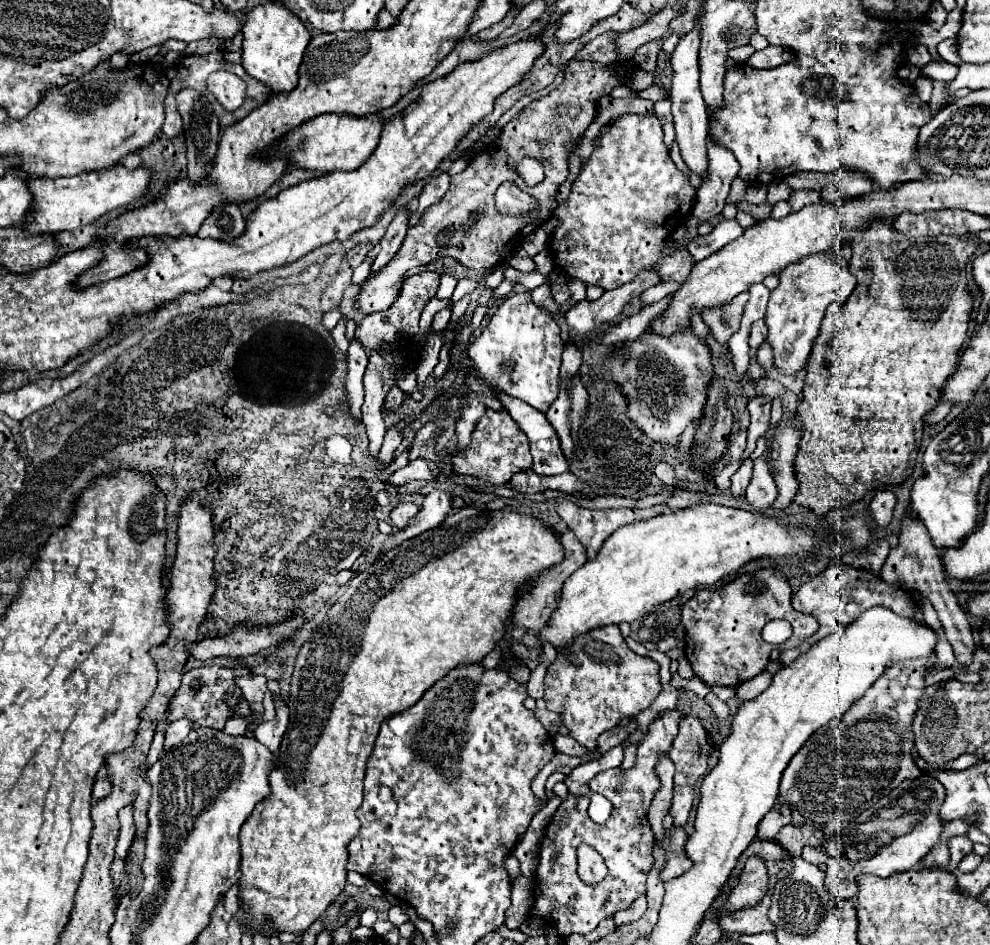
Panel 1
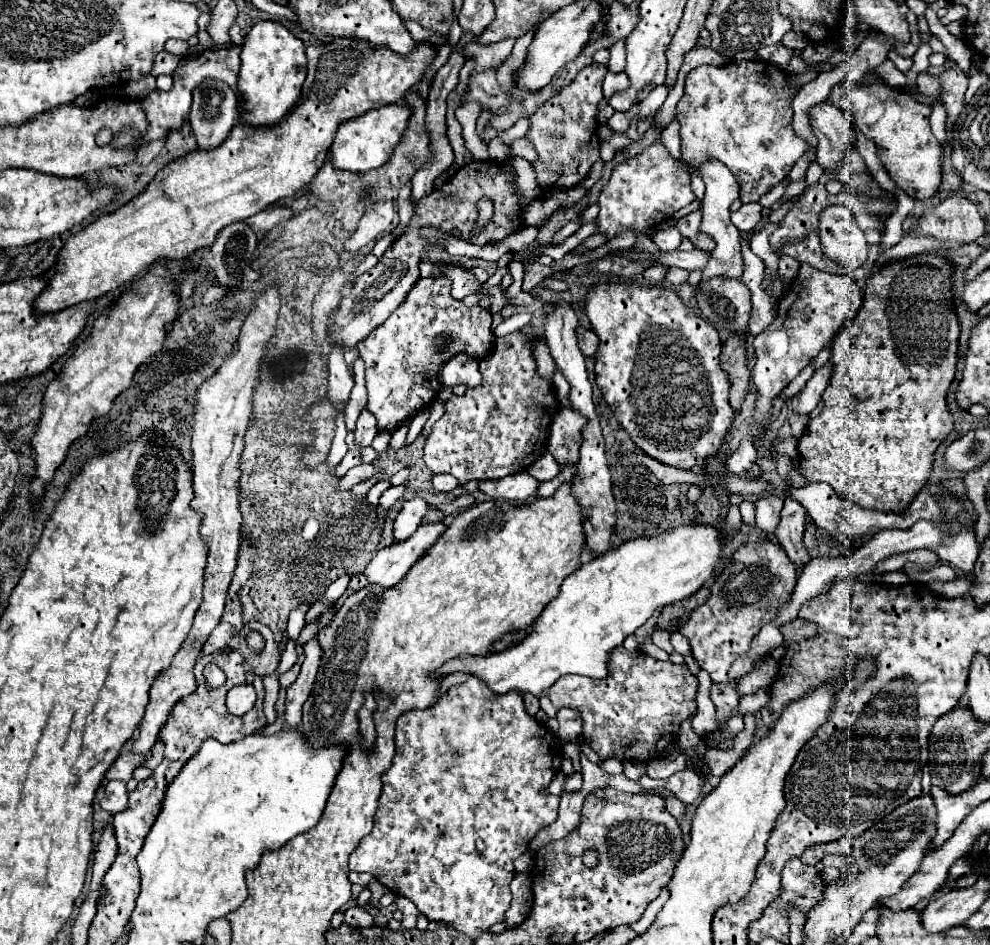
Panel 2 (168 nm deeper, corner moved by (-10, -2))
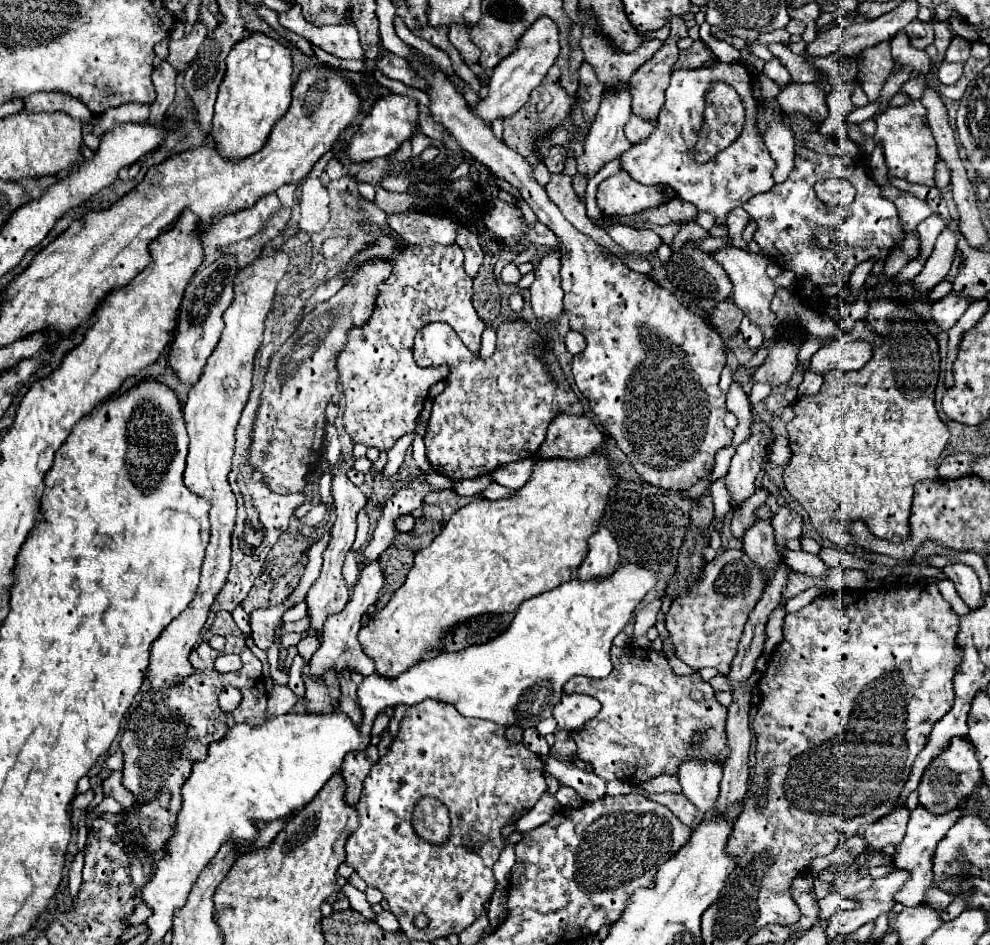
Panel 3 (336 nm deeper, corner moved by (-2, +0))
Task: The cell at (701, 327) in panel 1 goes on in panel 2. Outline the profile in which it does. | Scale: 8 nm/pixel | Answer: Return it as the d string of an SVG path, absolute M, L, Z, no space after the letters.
M704 162L698 168L704 184L706 184L706 196L702 200L702 224L700 224L700 232L708 234L714 238L716 248L712 252L712 258L706 266L706 270L702 270L704 278L712 278L712 276L742 276L744 270L744 260L742 260L742 252L740 252L740 232L736 230L736 226L730 222L730 204L738 198L738 182L734 180L734 176L730 174L730 170L722 164L722 162Z

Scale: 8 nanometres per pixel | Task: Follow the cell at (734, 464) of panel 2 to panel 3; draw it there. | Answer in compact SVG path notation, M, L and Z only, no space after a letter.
M722 476L710 484L710 496L714 500L714 518L718 520L716 530L720 530L724 516L730 512L730 492L726 488L726 476Z

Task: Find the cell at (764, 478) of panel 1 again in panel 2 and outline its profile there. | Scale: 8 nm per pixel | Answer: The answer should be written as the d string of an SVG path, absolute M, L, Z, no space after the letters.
M762 496L756 502L756 526L768 534L772 534L778 526L778 518L780 518L780 510L784 506L784 498L782 496Z

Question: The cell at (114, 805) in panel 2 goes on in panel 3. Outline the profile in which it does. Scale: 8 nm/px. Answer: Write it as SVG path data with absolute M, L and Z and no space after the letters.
M112 772L102 782L102 790L106 796L112 796L122 808L130 808L130 804L134 804L134 796L130 796L130 792L122 788L122 772Z

